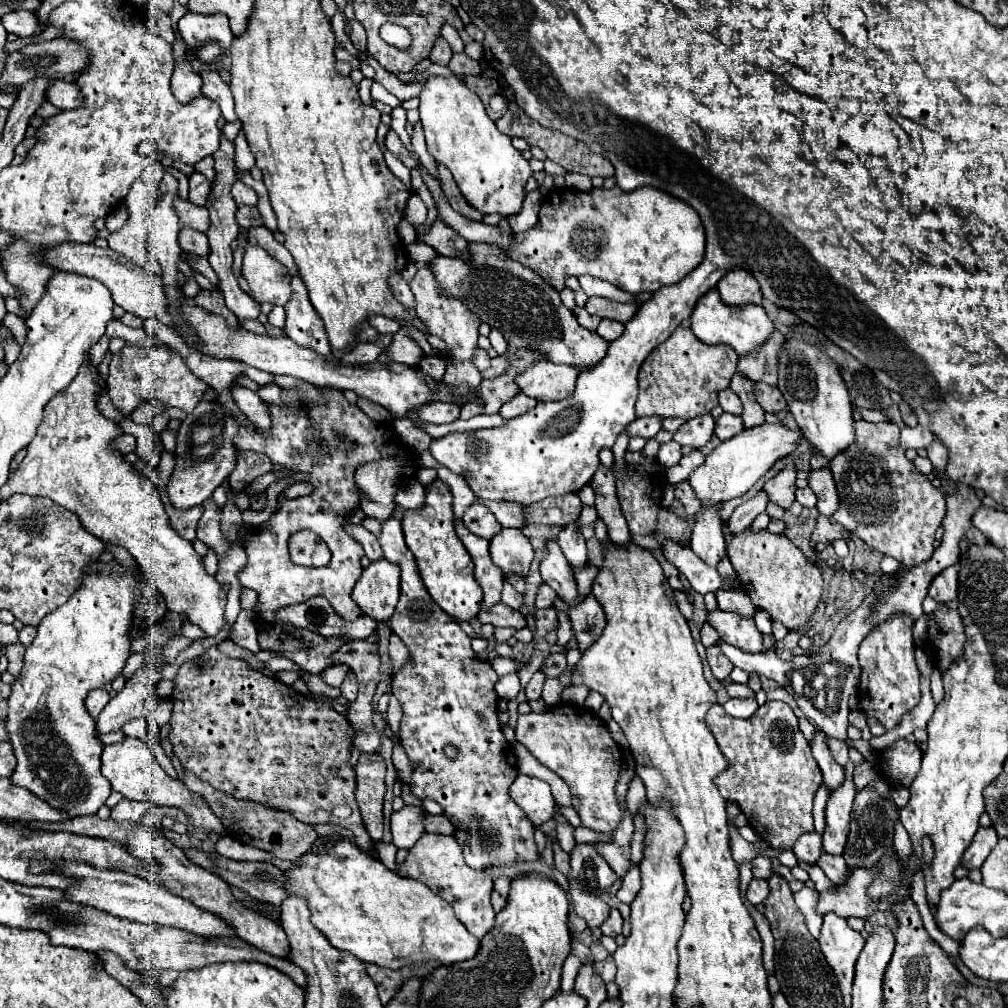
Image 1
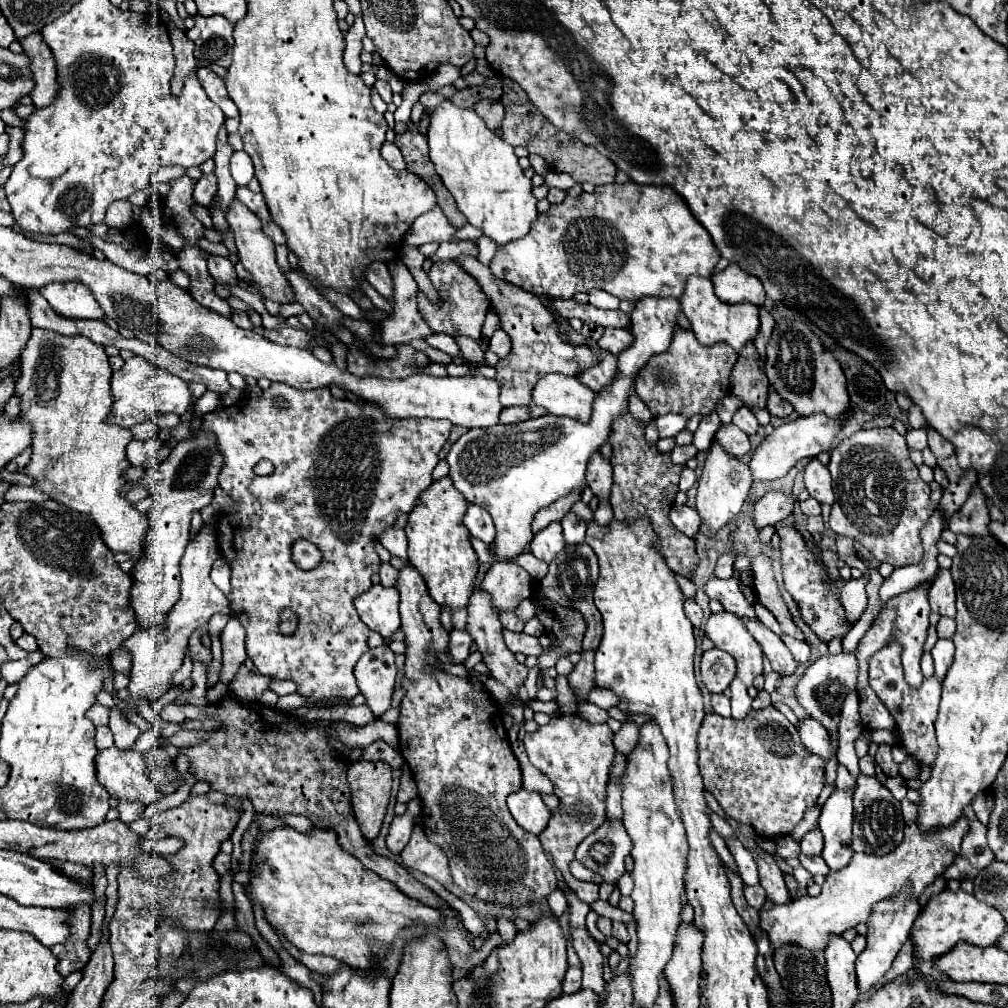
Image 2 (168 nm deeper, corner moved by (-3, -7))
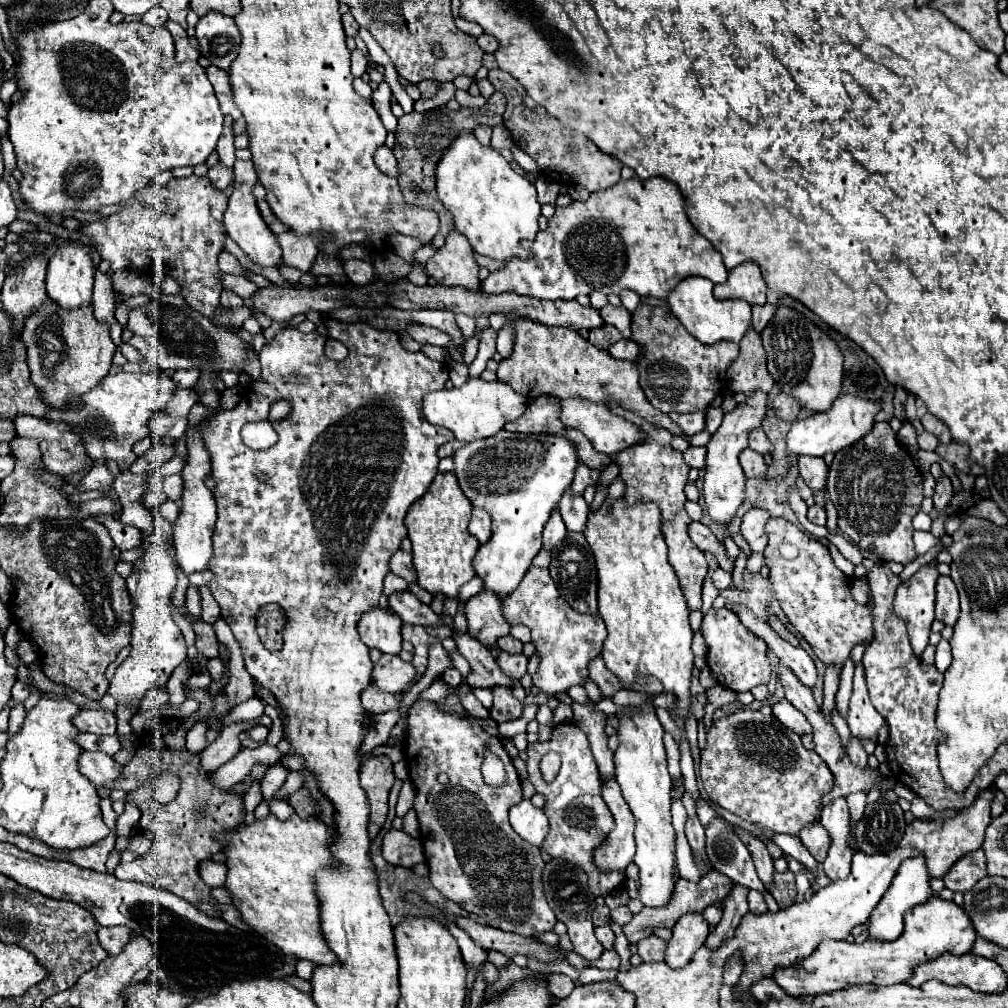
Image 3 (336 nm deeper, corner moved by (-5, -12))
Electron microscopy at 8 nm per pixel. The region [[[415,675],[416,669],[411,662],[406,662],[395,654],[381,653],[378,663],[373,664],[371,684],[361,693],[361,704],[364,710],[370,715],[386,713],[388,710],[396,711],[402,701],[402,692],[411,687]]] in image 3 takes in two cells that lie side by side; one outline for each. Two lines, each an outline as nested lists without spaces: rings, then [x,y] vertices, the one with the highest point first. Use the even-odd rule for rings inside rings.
[[[381,653],[378,663],[373,664],[371,683],[379,691],[398,695],[411,687],[415,675],[416,669],[411,662],[406,662],[395,654]]]
[[[372,683],[361,693],[361,704],[370,715],[386,713],[388,710],[396,711],[400,701],[402,701],[402,693],[390,695],[388,692],[379,691]]]

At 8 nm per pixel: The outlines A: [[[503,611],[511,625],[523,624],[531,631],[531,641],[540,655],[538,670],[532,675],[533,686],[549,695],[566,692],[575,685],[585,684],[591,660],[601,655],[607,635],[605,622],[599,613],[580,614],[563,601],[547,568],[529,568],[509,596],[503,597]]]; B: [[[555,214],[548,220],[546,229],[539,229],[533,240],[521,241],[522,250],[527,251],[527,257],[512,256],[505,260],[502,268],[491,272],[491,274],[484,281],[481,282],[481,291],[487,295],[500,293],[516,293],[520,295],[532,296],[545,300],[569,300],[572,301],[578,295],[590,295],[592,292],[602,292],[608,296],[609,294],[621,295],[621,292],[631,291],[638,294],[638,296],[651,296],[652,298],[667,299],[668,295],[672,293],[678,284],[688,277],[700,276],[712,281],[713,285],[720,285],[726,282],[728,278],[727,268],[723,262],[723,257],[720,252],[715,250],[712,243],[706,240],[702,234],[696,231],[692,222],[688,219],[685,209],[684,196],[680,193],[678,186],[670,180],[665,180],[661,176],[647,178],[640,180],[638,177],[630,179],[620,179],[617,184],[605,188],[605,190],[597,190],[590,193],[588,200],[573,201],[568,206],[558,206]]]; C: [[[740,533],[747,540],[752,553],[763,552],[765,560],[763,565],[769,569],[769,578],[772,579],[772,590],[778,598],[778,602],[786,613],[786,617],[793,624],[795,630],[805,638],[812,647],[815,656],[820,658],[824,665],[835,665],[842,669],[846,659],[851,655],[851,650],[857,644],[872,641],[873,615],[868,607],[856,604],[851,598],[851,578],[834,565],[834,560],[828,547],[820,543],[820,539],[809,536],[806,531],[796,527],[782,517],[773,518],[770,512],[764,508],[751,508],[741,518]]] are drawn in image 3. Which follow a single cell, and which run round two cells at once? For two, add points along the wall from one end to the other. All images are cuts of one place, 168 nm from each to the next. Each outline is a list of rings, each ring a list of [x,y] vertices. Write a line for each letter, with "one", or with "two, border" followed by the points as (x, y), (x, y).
A: one
B: one
C: two, border (772, 517), (764, 526), (767, 543), (763, 551)

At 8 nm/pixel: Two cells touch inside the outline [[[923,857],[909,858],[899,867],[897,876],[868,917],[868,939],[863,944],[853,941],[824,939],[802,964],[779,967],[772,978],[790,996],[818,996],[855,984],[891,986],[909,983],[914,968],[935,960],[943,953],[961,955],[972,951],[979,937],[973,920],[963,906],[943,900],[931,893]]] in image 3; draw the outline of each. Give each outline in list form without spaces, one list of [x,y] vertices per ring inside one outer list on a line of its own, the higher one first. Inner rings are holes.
[[[923,857],[909,858],[899,867],[897,876],[890,884],[889,891],[885,892],[880,902],[868,917],[868,939],[872,942],[893,943],[904,933],[904,919],[906,912],[911,908],[929,900],[931,893],[930,879],[927,876],[926,862]]]
[[[932,895],[926,902],[917,904],[906,912],[904,933],[893,943],[872,942],[867,939],[863,944],[856,944],[854,940],[824,939],[802,964],[779,967],[772,978],[787,994],[796,997],[828,994],[855,984],[891,986],[909,983],[914,976],[914,968],[923,962],[935,960],[946,952],[954,955],[969,954],[978,937],[973,920],[963,906]]]

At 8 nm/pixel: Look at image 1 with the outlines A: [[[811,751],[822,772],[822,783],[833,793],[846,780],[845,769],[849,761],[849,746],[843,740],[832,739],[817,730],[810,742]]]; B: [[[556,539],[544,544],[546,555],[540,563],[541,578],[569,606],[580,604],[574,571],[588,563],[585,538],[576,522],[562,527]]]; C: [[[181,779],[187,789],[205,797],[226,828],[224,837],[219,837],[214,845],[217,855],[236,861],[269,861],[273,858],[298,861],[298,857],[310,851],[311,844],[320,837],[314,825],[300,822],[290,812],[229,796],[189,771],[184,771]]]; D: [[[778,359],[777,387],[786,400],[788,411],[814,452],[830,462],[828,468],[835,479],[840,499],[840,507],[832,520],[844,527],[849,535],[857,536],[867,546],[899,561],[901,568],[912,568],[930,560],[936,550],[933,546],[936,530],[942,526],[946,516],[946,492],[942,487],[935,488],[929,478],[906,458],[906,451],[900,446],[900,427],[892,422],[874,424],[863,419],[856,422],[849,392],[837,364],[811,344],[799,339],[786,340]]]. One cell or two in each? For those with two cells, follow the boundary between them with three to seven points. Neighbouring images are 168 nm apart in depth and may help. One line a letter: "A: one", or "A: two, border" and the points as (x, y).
A: two, border (828, 737), (826, 739), (828, 749), (832, 757), (843, 767)
B: two, border (556, 539), (556, 544), (574, 570)
C: two, border (225, 834), (239, 839), (249, 846), (267, 850), (276, 857)
D: two, border (855, 421), (853, 423), (855, 432), (854, 442), (841, 451), (830, 463)

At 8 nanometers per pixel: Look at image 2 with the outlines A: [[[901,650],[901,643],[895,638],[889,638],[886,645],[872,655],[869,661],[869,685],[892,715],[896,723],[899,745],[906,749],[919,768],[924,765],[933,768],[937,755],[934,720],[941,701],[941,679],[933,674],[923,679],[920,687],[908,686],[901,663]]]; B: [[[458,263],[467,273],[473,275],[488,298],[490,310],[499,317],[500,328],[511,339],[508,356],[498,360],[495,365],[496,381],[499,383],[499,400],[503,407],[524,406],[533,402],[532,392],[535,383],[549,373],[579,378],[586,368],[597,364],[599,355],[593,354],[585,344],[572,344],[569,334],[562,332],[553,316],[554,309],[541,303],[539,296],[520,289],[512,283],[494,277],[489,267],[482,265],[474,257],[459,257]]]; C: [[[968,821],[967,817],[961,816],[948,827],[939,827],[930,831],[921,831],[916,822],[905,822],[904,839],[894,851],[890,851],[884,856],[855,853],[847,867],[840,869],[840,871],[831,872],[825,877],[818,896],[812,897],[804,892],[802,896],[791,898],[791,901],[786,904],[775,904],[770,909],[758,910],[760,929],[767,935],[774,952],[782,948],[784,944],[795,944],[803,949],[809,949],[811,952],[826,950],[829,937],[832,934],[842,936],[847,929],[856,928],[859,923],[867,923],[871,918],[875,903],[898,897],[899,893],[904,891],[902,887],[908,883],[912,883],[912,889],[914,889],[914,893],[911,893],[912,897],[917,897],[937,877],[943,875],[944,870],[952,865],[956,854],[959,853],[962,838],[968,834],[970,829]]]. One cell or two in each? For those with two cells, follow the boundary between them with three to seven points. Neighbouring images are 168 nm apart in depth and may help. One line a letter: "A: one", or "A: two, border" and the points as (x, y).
A: one
B: one
C: one

